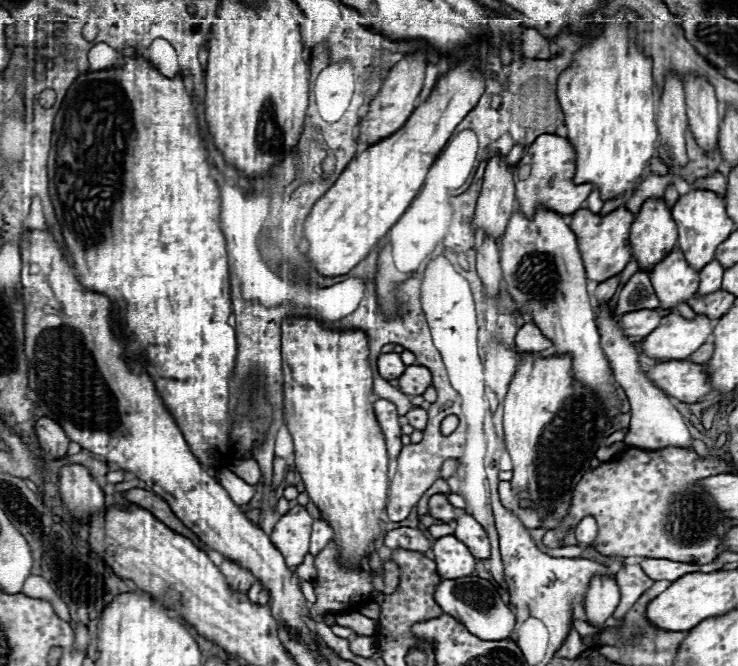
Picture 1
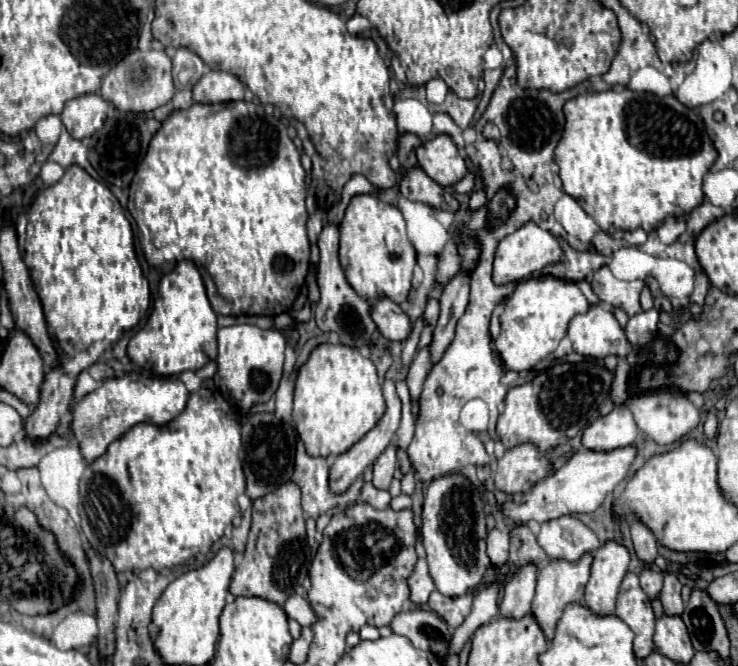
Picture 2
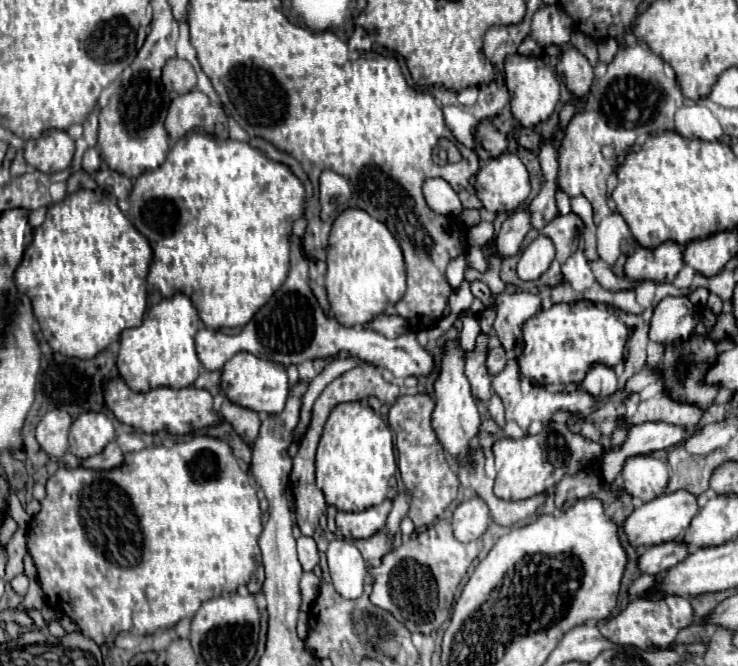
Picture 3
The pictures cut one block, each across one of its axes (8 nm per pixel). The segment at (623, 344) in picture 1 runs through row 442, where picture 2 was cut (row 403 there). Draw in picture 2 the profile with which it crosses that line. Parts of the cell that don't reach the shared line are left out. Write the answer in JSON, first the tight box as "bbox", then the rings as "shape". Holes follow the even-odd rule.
{"bbox":[626,390,700,446],"shape":[[[656,390],[656,392],[648,392],[640,396],[630,396],[626,400],[626,406],[632,410],[638,428],[660,446],[678,442],[680,438],[684,438],[690,430],[694,430],[700,424],[700,412],[678,390]]]}

